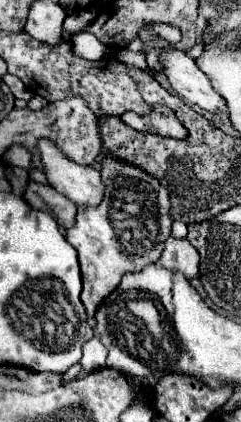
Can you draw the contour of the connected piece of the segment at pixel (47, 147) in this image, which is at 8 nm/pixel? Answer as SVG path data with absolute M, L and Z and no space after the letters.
M40 140L38 148L54 190L70 198L78 208L98 206L102 202L104 186L96 168L70 162L50 140Z

